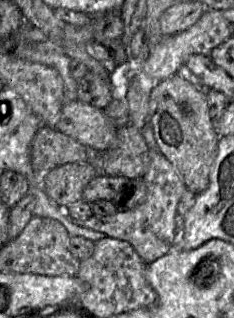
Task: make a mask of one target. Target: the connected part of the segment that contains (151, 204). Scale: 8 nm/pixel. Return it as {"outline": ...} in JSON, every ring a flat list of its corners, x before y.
{"outline":[[149,150,149,165,142,180,146,186,146,197,134,209,111,216,93,215,86,220,73,221,81,227,130,243,142,260,150,264,167,254,175,242,177,206,187,188,177,170,161,151]]}

